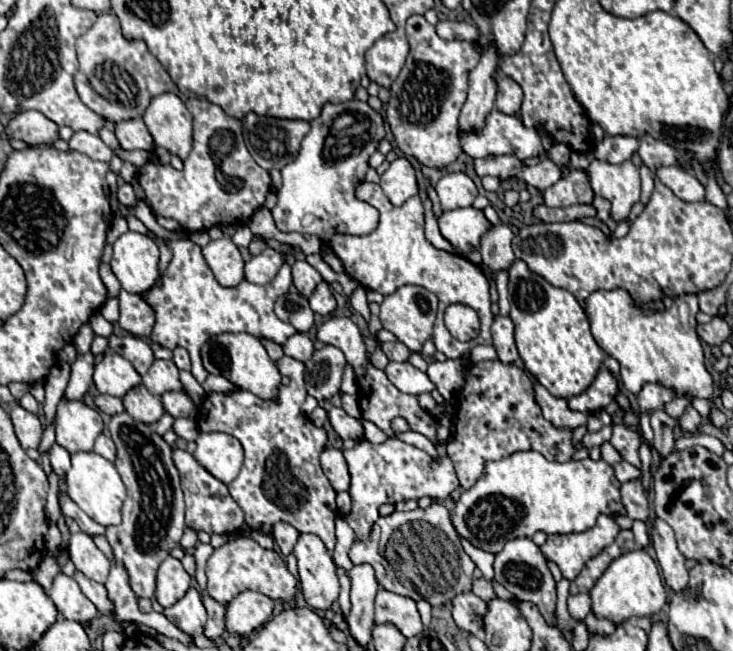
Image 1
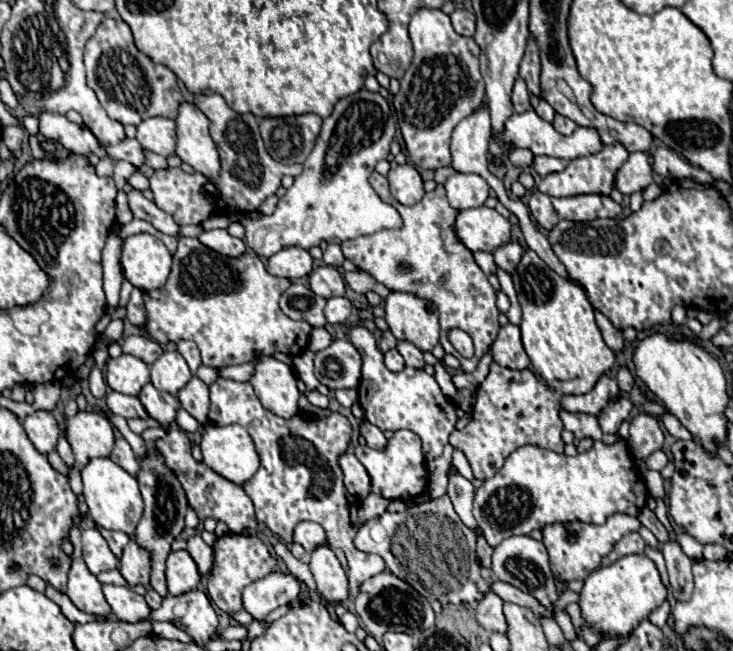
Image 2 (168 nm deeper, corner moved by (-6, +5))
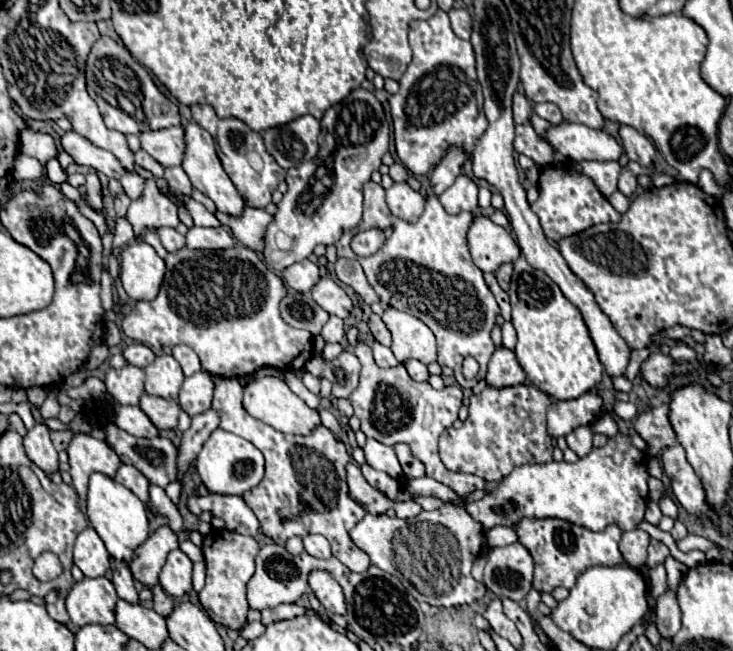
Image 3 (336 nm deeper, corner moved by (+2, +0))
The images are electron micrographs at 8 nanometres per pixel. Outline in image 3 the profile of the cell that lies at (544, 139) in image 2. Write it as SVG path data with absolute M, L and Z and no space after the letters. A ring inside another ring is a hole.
M562 123L540 137L570 161L616 161L622 155L622 147L614 141L614 137L582 123Z

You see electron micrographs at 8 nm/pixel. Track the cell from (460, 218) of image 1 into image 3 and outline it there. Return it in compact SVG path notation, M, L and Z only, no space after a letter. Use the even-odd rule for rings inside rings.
M476 215L468 229L468 249L474 265L492 273L498 265L512 263L520 255L520 247L512 235L504 227L494 225L484 215Z

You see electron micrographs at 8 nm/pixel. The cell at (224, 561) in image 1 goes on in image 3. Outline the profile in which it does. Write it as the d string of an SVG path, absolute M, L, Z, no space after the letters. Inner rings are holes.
M212 529L204 537L202 551L206 557L206 585L198 593L200 603L214 623L220 623L230 629L240 629L246 623L248 613L246 583L254 575L254 557L260 551L260 545L252 537L226 529Z

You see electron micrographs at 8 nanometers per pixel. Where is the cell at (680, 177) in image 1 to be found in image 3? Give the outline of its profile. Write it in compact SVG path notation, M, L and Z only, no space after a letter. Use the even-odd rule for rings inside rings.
M622 125L620 127L620 137L624 141L624 149L626 149L628 159L640 163L642 167L654 165L656 149L654 149L652 141L646 135L642 135L640 131L636 131L636 129L628 127L628 125Z

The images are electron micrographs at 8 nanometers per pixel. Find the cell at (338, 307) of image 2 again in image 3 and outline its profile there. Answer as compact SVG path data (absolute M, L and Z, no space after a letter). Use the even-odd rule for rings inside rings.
M330 315L328 323L322 327L320 335L324 337L326 343L340 343L344 339L344 323L342 323L342 319L336 317L336 315Z

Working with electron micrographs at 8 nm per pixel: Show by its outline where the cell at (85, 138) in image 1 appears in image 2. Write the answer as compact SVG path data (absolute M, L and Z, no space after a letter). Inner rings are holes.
M126 138L126 140L122 140L116 146L106 146L106 150L108 150L110 158L114 158L114 160L126 160L126 162L130 162L134 166L142 166L146 162L144 148L140 146L138 140Z

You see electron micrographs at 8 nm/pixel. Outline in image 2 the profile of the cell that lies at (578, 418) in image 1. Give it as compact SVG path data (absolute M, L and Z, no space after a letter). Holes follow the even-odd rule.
M562 410L560 418L564 422L564 428L570 430L578 440L582 440L582 438L600 440L602 438L602 430L598 426L598 420L592 414L570 414L570 412Z

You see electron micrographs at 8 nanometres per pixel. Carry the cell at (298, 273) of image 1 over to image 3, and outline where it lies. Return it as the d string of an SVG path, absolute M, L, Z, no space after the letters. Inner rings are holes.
M322 277L310 291L310 297L330 315L338 315L338 317L346 317L352 309L352 301L350 297L344 293L344 289L334 283L328 277Z

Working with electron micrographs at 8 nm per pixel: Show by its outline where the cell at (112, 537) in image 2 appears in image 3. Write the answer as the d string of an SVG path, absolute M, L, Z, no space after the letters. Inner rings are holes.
M110 557L110 569L112 569L112 583L116 587L116 593L120 599L126 599L130 603L138 603L138 593L134 589L134 579L132 573L128 569L128 563L124 561L116 561L114 557Z

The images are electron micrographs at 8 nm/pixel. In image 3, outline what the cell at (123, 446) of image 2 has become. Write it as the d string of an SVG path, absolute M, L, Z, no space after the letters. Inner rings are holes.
M122 463L120 469L114 475L114 481L116 483L122 483L124 487L128 487L140 501L146 503L150 499L148 497L148 479L136 467Z

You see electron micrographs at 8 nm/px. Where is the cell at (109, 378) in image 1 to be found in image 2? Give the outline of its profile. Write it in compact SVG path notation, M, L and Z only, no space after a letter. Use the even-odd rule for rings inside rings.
M130 354L110 358L106 364L106 382L112 390L138 396L142 386L150 382L150 368Z

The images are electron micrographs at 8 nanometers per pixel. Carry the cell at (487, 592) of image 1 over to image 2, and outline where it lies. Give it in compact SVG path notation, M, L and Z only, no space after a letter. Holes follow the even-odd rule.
M494 582L492 584L492 590L504 600L504 602L514 602L518 606L526 606L530 608L536 616L548 616L548 618L554 618L554 612L552 610L544 610L544 606L540 606L540 602L536 602L536 598L532 598L532 594L524 594L522 590L516 590L514 586L506 584L506 582Z

